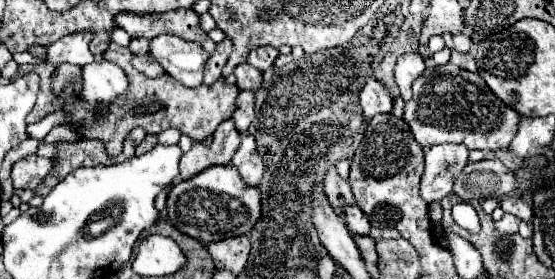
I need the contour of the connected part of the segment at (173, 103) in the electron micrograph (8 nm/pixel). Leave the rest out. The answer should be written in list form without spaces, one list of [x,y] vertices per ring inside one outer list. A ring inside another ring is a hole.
[[[110,44],[110,62],[120,66],[126,76],[128,76],[128,90],[118,96],[110,106],[88,106],[86,102],[80,100],[80,92],[82,92],[82,80],[78,82],[68,82],[60,94],[52,92],[52,76],[58,70],[56,64],[32,64],[32,66],[24,66],[24,72],[36,72],[40,76],[40,92],[38,92],[38,102],[34,106],[34,110],[28,114],[26,122],[34,124],[40,122],[44,116],[64,108],[66,112],[66,122],[68,126],[72,126],[82,138],[86,140],[102,140],[106,146],[106,152],[110,158],[116,158],[122,152],[122,144],[128,136],[128,132],[136,126],[142,126],[148,134],[158,134],[166,128],[178,128],[180,132],[186,132],[192,140],[200,142],[204,138],[208,138],[216,126],[224,120],[228,120],[234,112],[236,106],[236,96],[240,92],[238,86],[230,86],[226,84],[224,78],[220,78],[218,82],[206,86],[200,84],[196,88],[188,88],[180,82],[176,82],[172,76],[164,74],[158,78],[148,78],[146,74],[138,72],[132,66],[132,52],[128,48],[122,46],[114,46]]]

